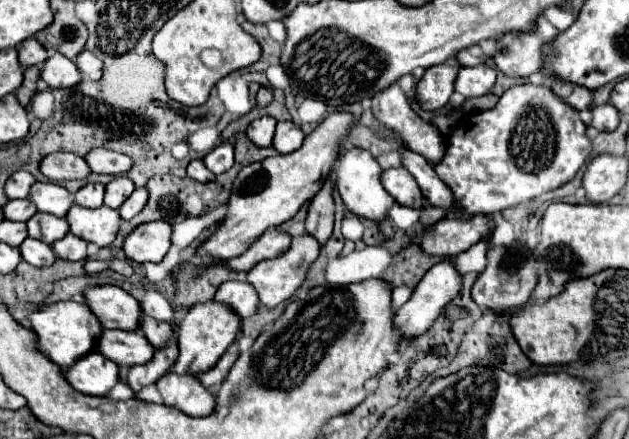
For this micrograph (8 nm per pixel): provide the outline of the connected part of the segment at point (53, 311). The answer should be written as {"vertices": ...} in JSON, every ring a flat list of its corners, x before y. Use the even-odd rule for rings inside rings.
{"vertices":[[72,300,42,306,36,312,32,312,28,316,28,320,30,320,32,330,36,332,36,338,38,338,36,348,46,358,50,358,52,362,56,362,62,368,72,366,78,358,88,354,102,334,102,326,100,326,98,318,90,312,90,308,82,302,72,302]]}

